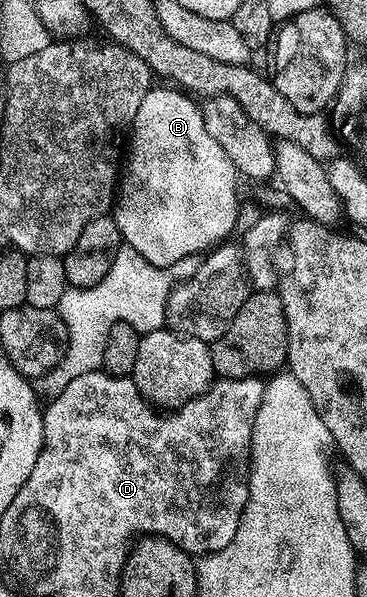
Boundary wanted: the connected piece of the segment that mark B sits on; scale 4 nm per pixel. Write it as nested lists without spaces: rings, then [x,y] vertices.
[[[150,87],[127,133],[127,155],[111,215],[128,247],[157,268],[173,268],[180,260],[196,257],[196,252],[212,249],[237,228],[239,173],[231,158],[223,154],[223,146],[207,134],[198,101],[176,87],[161,87],[165,88]]]

